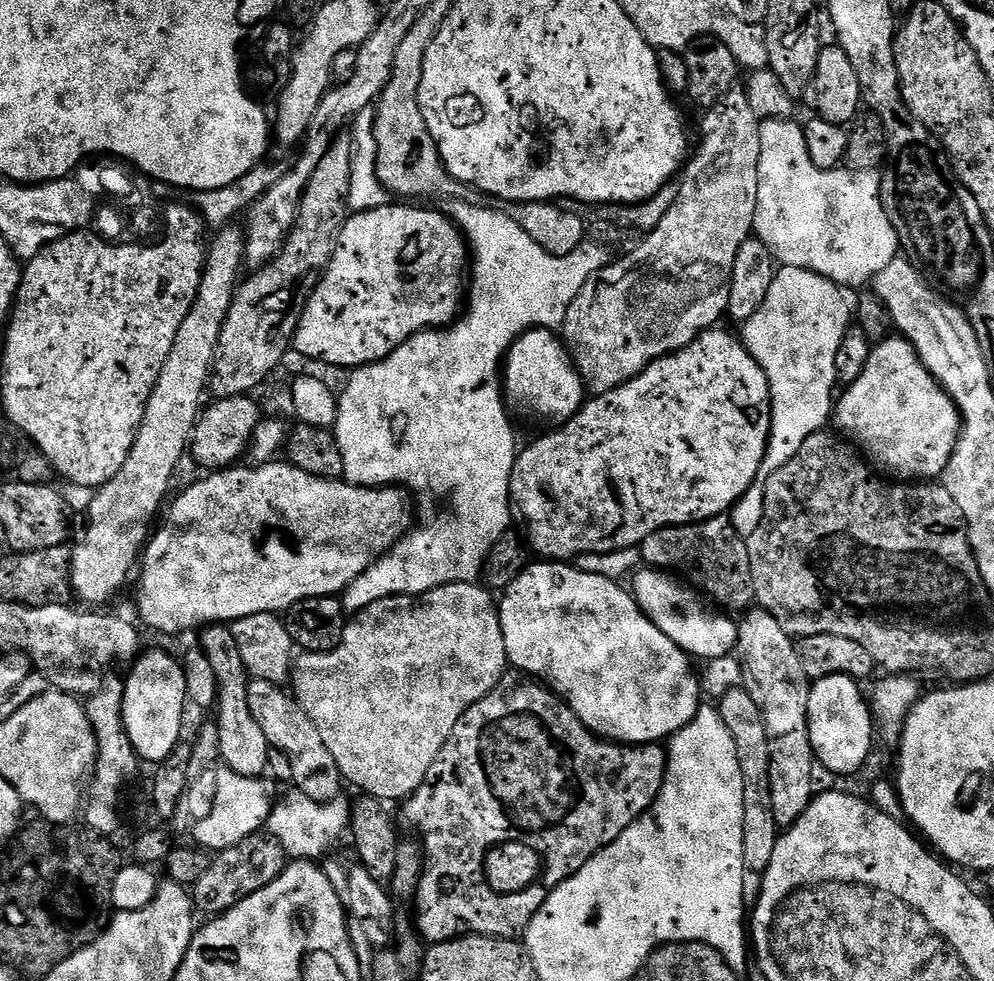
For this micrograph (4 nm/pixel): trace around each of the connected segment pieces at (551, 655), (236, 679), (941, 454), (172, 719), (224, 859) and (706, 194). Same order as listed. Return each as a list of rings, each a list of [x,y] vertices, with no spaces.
[[[532,562],[524,569],[524,573],[509,588],[503,589],[499,597],[498,607],[500,609],[500,621],[502,622],[502,638],[506,642],[506,654],[509,665],[537,681],[543,682],[551,688],[564,703],[570,705],[574,714],[585,724],[596,736],[610,740],[618,744],[654,744],[667,741],[678,730],[682,730],[698,714],[702,707],[701,677],[692,669],[693,657],[681,650],[636,604],[636,597],[632,595],[627,587],[619,588],[621,585],[615,580],[608,580],[598,574],[584,572],[580,568],[568,562]]]
[[[224,624],[205,627],[199,636],[199,647],[206,654],[206,658],[210,658],[210,666],[218,678],[220,687],[220,694],[214,705],[215,712],[218,712],[214,723],[218,730],[218,746],[223,767],[234,774],[263,777],[268,770],[270,745],[266,734],[262,734],[262,726],[258,726],[258,722],[254,722],[254,714],[250,714],[250,698],[248,697],[250,677],[244,670],[238,641],[234,638],[231,627]]]
[[[907,338],[896,339],[881,340],[873,347],[866,370],[839,393],[834,420],[844,427],[845,437],[860,440],[867,459],[877,460],[885,473],[893,472],[888,474],[908,482],[932,482],[943,477],[954,454],[962,417],[955,400],[921,360],[915,344]]]
[[[147,652],[136,657],[131,665],[132,673],[123,681],[122,718],[137,757],[144,762],[159,762],[168,757],[182,740],[184,708],[189,707],[186,674],[183,663],[170,653]]]
[[[269,834],[251,836],[242,842],[238,842],[234,846],[230,846],[226,850],[215,853],[210,862],[210,870],[206,870],[206,874],[202,874],[202,878],[198,878],[198,882],[191,885],[190,895],[195,911],[197,913],[205,912],[205,917],[208,918],[215,918],[219,916],[221,912],[229,912],[231,908],[238,906],[238,902],[250,898],[250,894],[258,894],[258,890],[270,886],[270,882],[274,882],[283,874],[285,867],[285,850],[275,837]]]
[[[740,86],[733,88],[731,92],[727,92],[713,108],[707,109],[703,115],[704,121],[700,124],[700,132],[704,137],[701,138],[700,145],[697,148],[695,145],[690,159],[682,169],[682,175],[678,180],[680,185],[678,202],[674,202],[674,206],[666,214],[666,218],[662,218],[662,222],[658,224],[656,229],[647,233],[641,239],[644,241],[629,256],[622,257],[617,264],[616,261],[609,262],[601,272],[595,272],[586,282],[586,286],[582,286],[578,298],[574,298],[574,302],[570,302],[570,310],[566,310],[566,318],[562,325],[562,339],[568,352],[572,355],[572,361],[576,363],[578,374],[584,379],[585,389],[592,396],[601,396],[626,382],[630,382],[635,376],[642,374],[655,360],[660,360],[663,356],[668,356],[672,352],[690,346],[700,337],[700,333],[708,331],[709,328],[717,327],[721,323],[720,319],[725,319],[728,303],[730,302],[730,282],[734,274],[734,264],[738,258],[738,252],[740,247],[753,235],[756,227],[758,162],[762,158],[762,142],[760,141],[760,125],[762,122],[754,114],[754,110],[750,110],[750,98],[747,91]]]

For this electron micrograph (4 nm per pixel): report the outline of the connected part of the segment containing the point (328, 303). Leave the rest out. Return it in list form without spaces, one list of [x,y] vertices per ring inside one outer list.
[[[389,202],[382,208],[372,208],[368,212],[358,212],[349,215],[340,234],[336,237],[336,249],[332,255],[332,261],[324,269],[324,277],[318,282],[318,286],[308,297],[308,305],[296,327],[296,338],[294,341],[295,351],[300,351],[308,360],[317,360],[320,364],[333,364],[336,368],[348,368],[355,370],[363,368],[366,364],[377,364],[379,360],[385,360],[391,352],[398,350],[398,346],[416,336],[419,332],[427,332],[433,328],[443,328],[455,321],[462,312],[462,300],[460,295],[466,292],[466,269],[470,264],[470,249],[464,233],[456,225],[451,215],[440,212],[431,212],[428,208],[407,208],[404,202]]]

